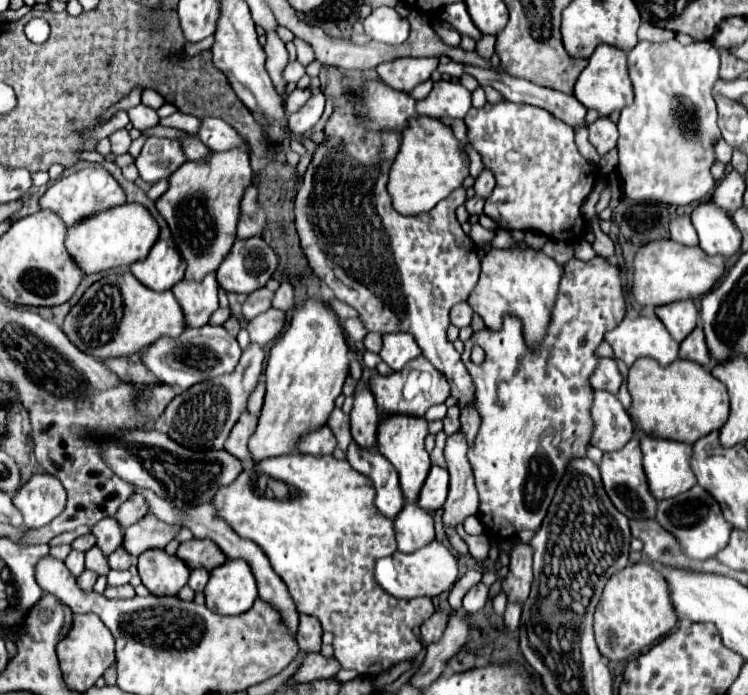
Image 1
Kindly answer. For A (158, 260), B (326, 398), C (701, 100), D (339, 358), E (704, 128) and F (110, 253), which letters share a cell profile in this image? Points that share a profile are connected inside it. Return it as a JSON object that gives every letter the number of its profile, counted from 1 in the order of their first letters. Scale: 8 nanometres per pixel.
{"A":1,"B":2,"C":3,"D":2,"E":3,"F":4}

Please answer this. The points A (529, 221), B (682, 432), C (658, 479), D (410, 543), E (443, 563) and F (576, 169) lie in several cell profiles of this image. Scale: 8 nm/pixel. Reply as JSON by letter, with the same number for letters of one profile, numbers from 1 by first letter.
{"A":1,"B":2,"C":3,"D":4,"E":5,"F":1}

